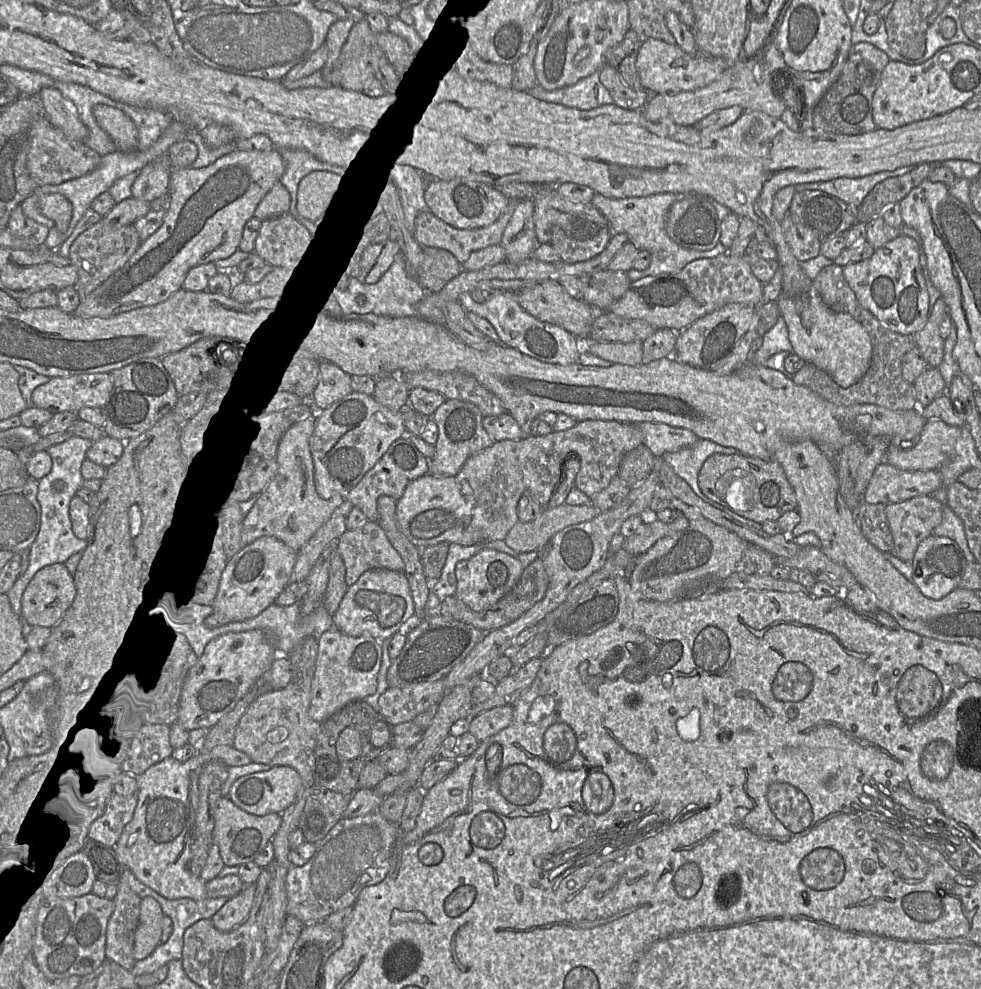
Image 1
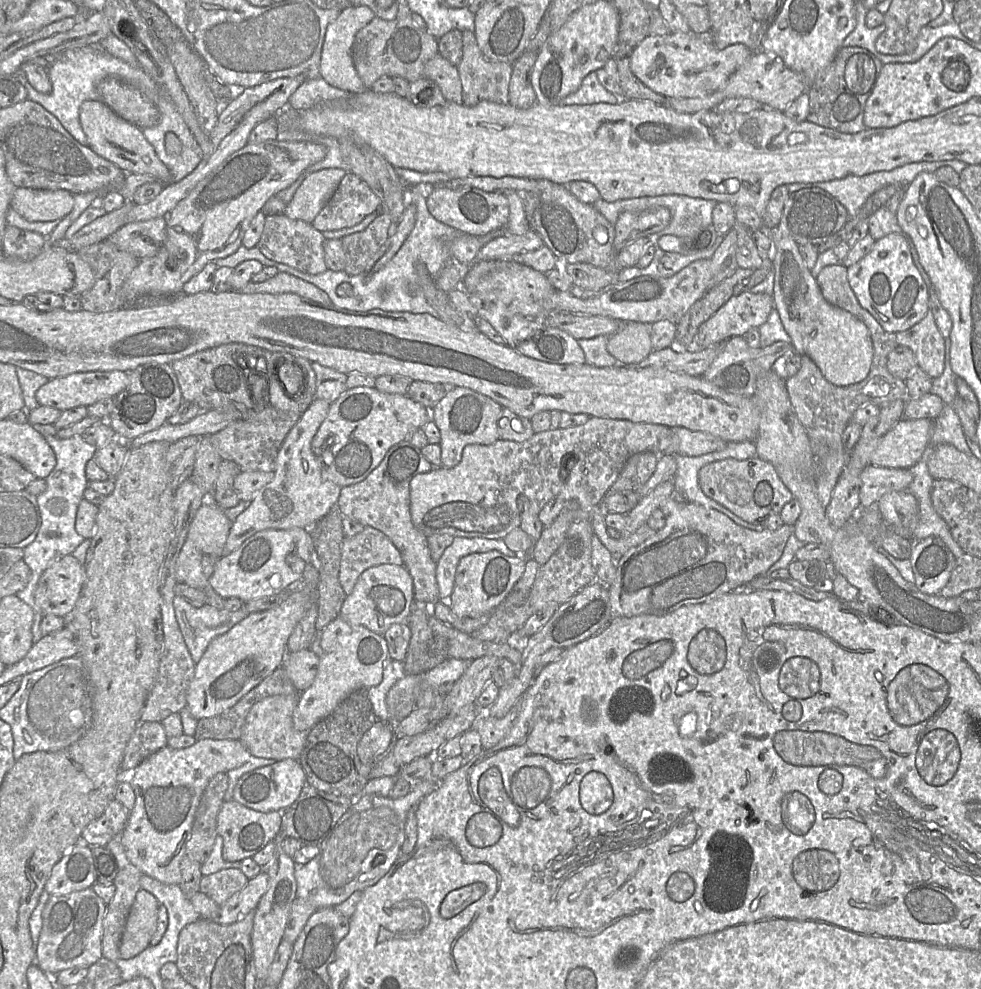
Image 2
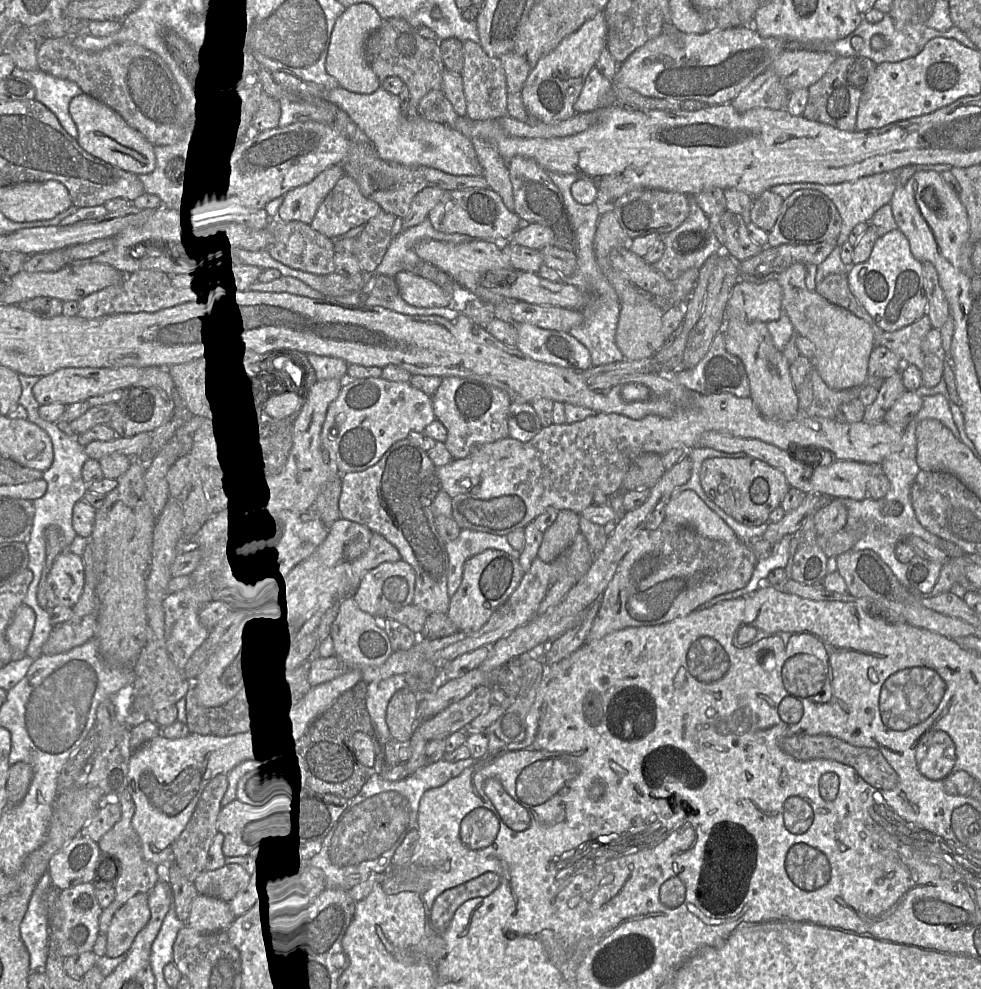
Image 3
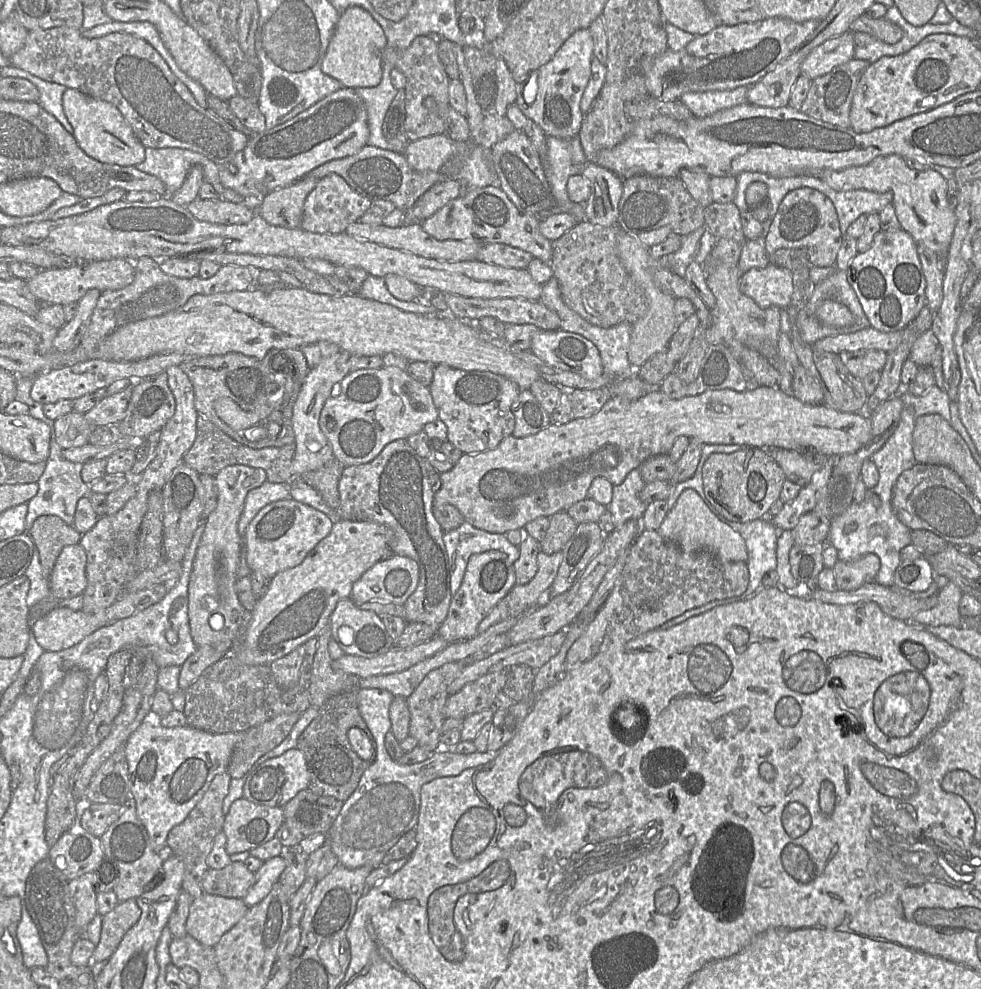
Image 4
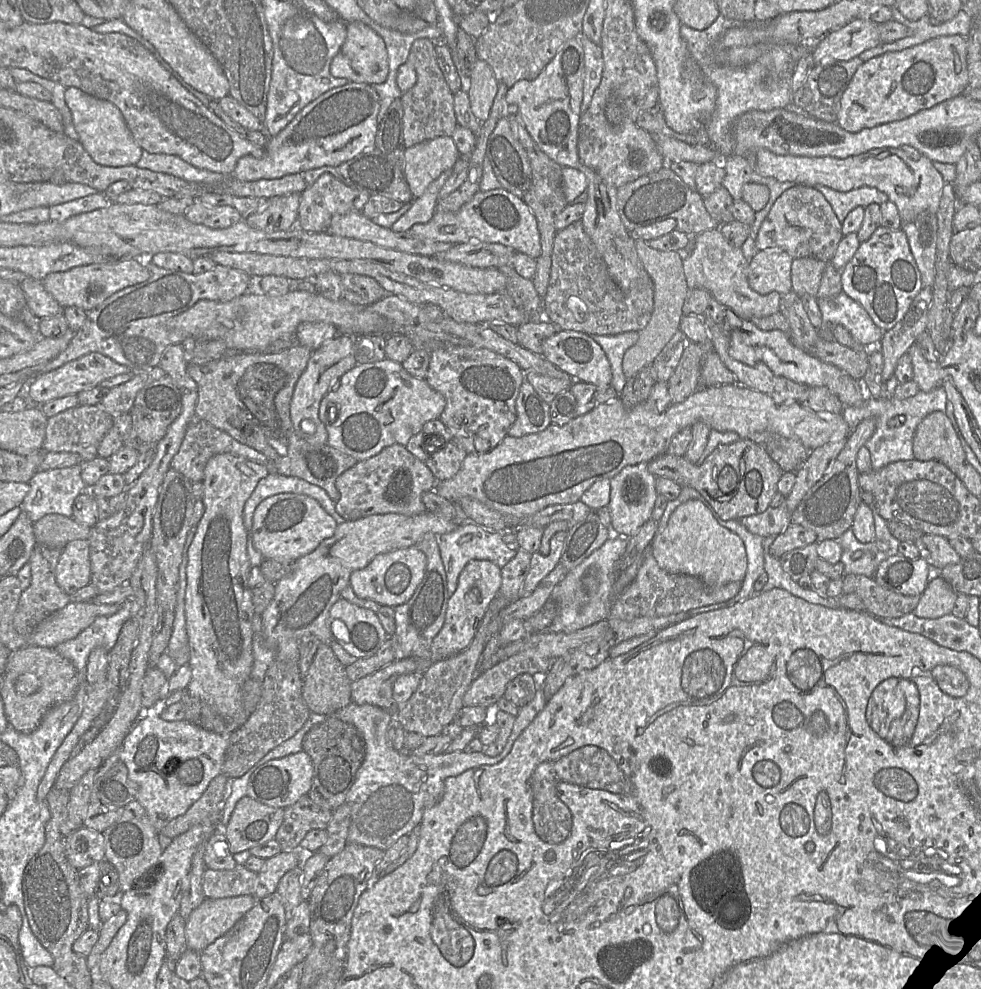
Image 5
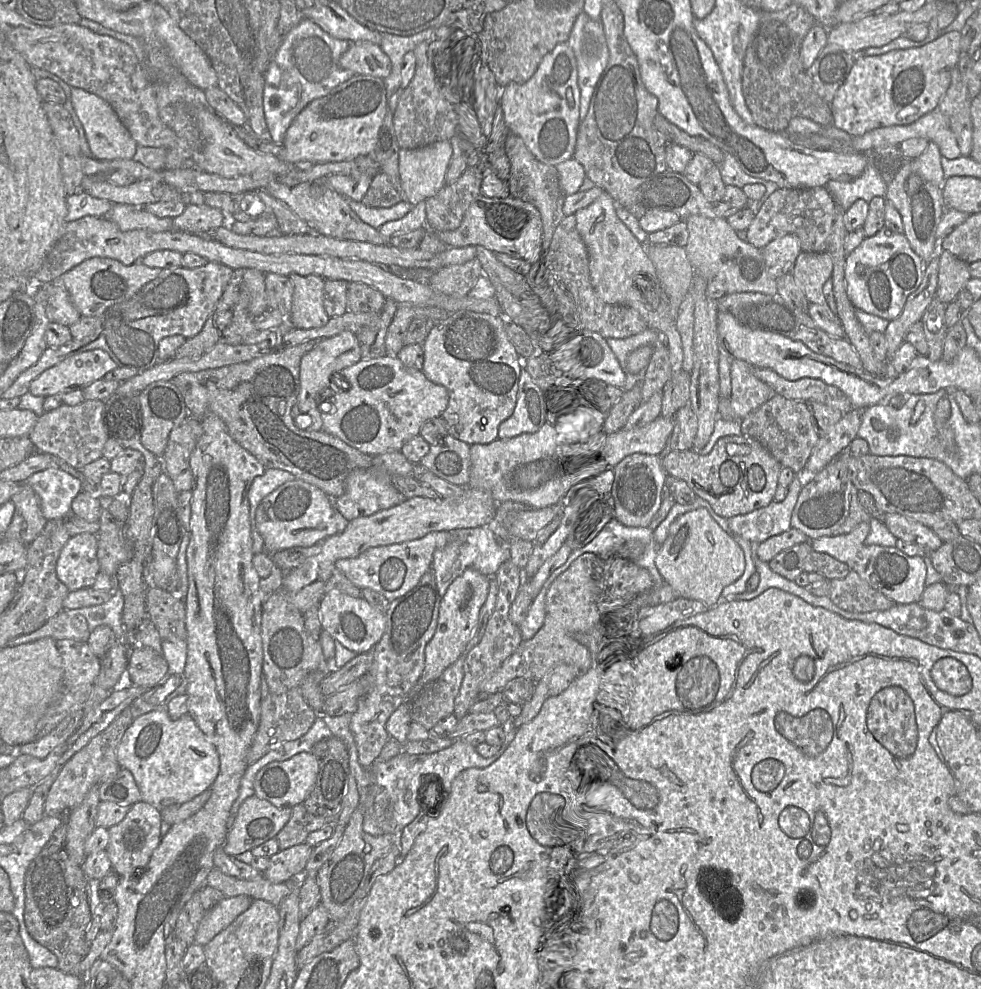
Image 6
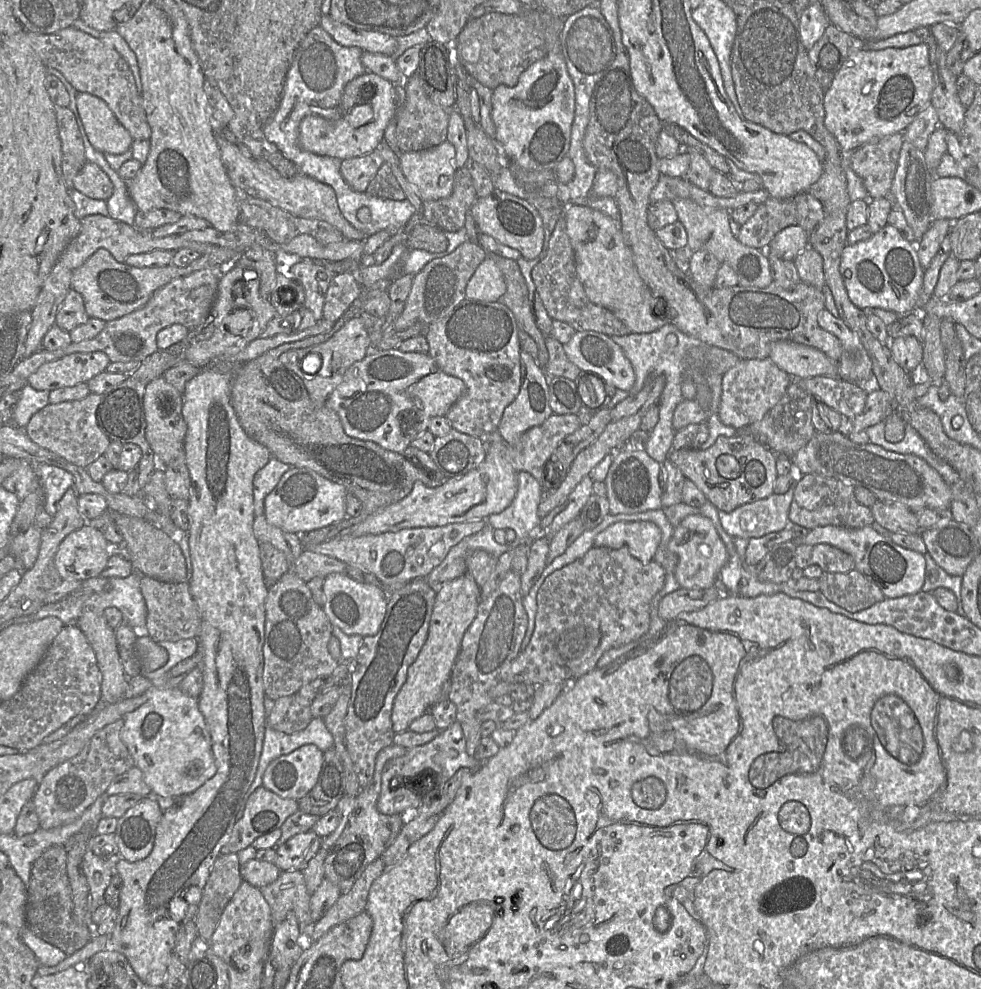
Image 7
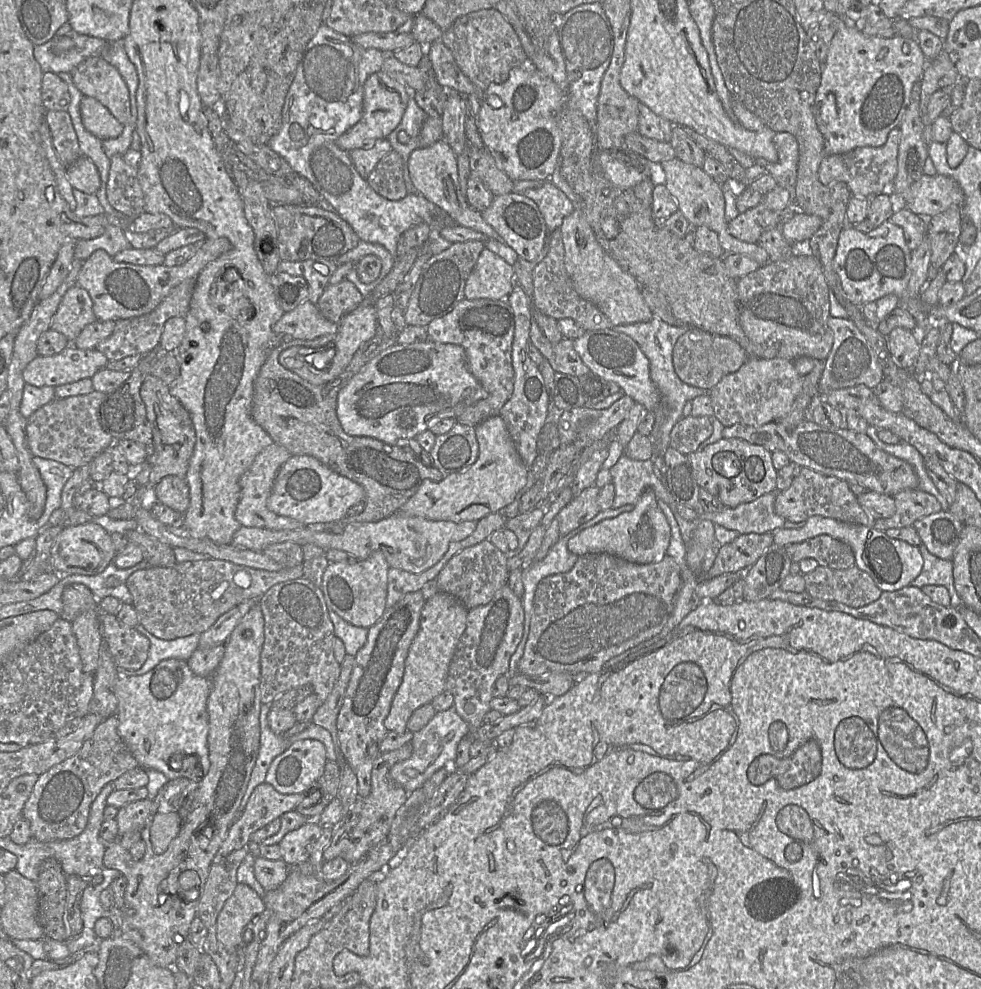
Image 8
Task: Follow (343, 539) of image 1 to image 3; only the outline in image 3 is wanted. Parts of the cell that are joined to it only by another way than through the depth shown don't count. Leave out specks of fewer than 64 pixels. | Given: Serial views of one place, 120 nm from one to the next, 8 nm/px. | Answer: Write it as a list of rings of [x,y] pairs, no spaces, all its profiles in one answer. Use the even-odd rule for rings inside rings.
[[[373,532],[367,550],[355,559],[349,568],[347,578],[347,597],[353,597],[365,574],[384,562],[401,560],[398,549],[382,535]]]

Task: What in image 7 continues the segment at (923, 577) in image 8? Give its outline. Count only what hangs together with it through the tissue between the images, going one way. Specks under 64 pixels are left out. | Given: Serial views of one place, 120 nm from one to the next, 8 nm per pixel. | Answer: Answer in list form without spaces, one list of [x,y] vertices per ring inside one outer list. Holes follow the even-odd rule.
[[[928,552],[924,553],[923,555],[926,560],[926,575],[925,583],[921,591],[932,594],[932,591],[937,588],[950,589],[957,599],[958,609],[956,613],[961,616],[965,616],[965,611],[962,607],[961,599],[962,576],[948,574],[934,561]]]

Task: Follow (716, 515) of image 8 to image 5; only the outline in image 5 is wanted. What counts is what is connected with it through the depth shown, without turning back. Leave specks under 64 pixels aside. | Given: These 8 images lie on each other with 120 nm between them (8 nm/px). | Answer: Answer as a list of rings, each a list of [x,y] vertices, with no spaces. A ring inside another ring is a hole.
[[[786,499],[779,507],[767,508],[763,513],[750,515],[739,521],[753,534],[761,537],[779,535],[791,523],[792,513],[786,505]]]

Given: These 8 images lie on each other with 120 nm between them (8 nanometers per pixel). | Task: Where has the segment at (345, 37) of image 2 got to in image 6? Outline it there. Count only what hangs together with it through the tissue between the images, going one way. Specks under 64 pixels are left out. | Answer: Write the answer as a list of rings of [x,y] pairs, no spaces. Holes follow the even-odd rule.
[[[370,41],[350,43],[349,49],[340,57],[339,65],[356,75],[374,76],[383,80],[392,69],[391,61],[381,45]]]

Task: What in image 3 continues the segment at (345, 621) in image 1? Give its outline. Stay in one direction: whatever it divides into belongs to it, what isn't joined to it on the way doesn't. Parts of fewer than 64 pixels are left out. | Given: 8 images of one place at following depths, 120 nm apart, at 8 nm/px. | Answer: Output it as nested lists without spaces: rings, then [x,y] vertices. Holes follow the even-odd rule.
[[[403,559],[384,562],[368,571],[353,595],[357,606],[376,618],[412,604],[416,574]]]

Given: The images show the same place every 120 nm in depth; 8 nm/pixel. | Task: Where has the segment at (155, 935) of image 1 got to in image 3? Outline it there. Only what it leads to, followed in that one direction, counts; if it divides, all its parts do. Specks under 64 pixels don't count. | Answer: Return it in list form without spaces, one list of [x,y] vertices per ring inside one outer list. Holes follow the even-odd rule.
[[[139,893],[130,898],[111,920],[106,933],[106,956],[116,958],[125,955],[150,917],[148,893]]]

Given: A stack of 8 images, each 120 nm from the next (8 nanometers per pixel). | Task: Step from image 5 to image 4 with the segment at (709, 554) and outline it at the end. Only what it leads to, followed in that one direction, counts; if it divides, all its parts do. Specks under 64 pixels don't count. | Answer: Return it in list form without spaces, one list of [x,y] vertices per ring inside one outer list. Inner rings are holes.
[[[693,489],[682,491],[656,531],[665,540],[676,544],[685,552],[708,550],[721,560],[728,562],[746,563],[748,559],[747,547],[742,536],[721,522]]]

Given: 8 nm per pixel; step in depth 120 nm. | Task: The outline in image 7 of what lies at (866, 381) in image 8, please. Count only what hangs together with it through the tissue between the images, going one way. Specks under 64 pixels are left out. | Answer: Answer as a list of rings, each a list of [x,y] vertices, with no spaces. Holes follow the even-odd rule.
[[[826,308],[819,312],[817,320],[822,329],[835,335],[841,342],[838,377],[853,383],[870,379],[873,376],[872,361],[857,334]]]

